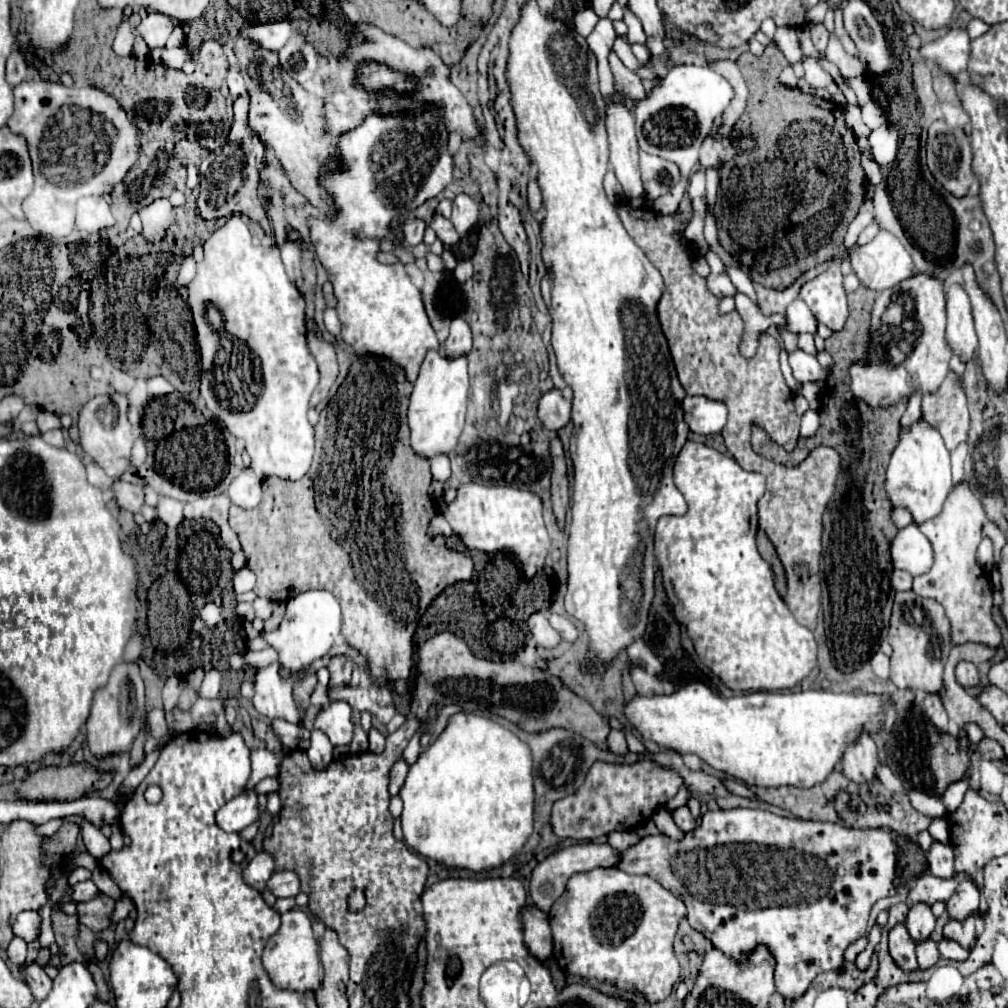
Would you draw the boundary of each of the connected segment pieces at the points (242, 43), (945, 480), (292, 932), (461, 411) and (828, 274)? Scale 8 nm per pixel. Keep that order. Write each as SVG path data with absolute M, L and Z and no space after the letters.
M238 39L238 61L240 71L246 79L246 89L252 97L250 101L250 127L256 135L272 147L276 159L286 169L290 183L328 219L334 217L334 199L330 199L326 187L322 187L322 171L326 163L334 159L334 143L336 137L328 133L322 103L314 101L314 97L302 89L298 81L294 81L278 63L276 53L264 51L260 47L252 47L246 39Z
M924 417L916 419L912 425L900 429L898 445L890 457L886 473L886 493L894 507L906 507L916 523L932 519L940 513L944 499L952 487L950 473L950 453L944 445L940 431L926 423Z
M290 909L282 915L282 925L278 933L272 935L264 947L262 963L274 985L280 989L316 991L320 987L324 975L322 961L318 955L318 945L310 927L310 919L302 909Z
M438 349L428 351L420 367L420 375L414 383L414 391L410 395L410 409L408 409L410 443L412 443L414 453L432 457L436 453L452 451L464 427L466 403L468 403L466 355L458 355L450 359L444 351L438 351Z
M836 259L830 269L824 273L816 275L816 279L806 281L800 287L800 299L812 309L816 319L830 327L832 331L844 329L848 321L848 301L842 285L842 273L840 273L840 264L842 259Z

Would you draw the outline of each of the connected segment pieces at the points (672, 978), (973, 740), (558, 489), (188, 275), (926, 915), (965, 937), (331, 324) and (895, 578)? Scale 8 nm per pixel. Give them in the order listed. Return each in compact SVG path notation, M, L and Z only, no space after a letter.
M596 867L594 871L584 871L584 873L578 873L578 875L572 875L568 879L568 887L566 891L562 893L562 901L558 899L548 917L550 917L550 927L552 927L552 937L554 937L554 957L558 961L558 965L564 969L564 971L570 971L574 975L580 975L580 977L586 977L586 979L604 979L604 981L610 981L610 983L616 983L624 989L630 989L630 991L640 991L644 993L644 997L654 1003L654 1001L662 1001L666 999L670 993L672 993L672 987L678 983L680 979L680 967L678 967L678 959L674 955L674 949L672 949L672 941L674 941L674 935L676 935L676 929L678 929L678 921L686 915L686 907L682 903L682 899L678 899L676 895L672 895L670 891L666 891L658 881L654 881L652 877L648 875L628 875L620 869L614 869L614 867Z
M967 723L964 730L971 744L978 744L985 737L983 730L975 723Z
M554 439L550 445L552 453L552 503L554 503L554 515L558 523L564 521L566 509L570 505L570 489L568 489L568 475L566 475L566 459L560 439Z
M187 257L183 260L180 266L180 273L178 275L175 286L186 286L191 282L196 273L196 261L193 258Z
M914 903L908 911L906 927L914 941L922 941L922 939L928 939L930 933L934 931L934 921L936 917L932 915L932 909L928 903Z
M970 915L966 919L948 919L944 925L944 935L950 939L956 939L962 947L972 947L976 941L976 915Z
M328 307L328 309L324 311L324 325L326 325L326 329L328 329L334 337L340 335L340 319L338 319L338 315L336 315L336 311L334 311L332 307Z
M894 569L890 581L892 581L892 587L896 591L908 591L912 587L912 575L906 573L906 571L902 571L902 569Z

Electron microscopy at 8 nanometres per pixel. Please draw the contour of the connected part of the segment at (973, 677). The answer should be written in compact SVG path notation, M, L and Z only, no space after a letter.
M958 663L956 667L956 679L960 685L964 687L978 687L980 685L980 679L978 679L978 669L974 663Z

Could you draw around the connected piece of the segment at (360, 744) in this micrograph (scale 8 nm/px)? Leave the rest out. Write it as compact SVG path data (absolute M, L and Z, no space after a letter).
M352 709L352 723L354 723L354 739L350 743L350 753L364 753L368 751L368 735L360 727L360 715L356 709Z

